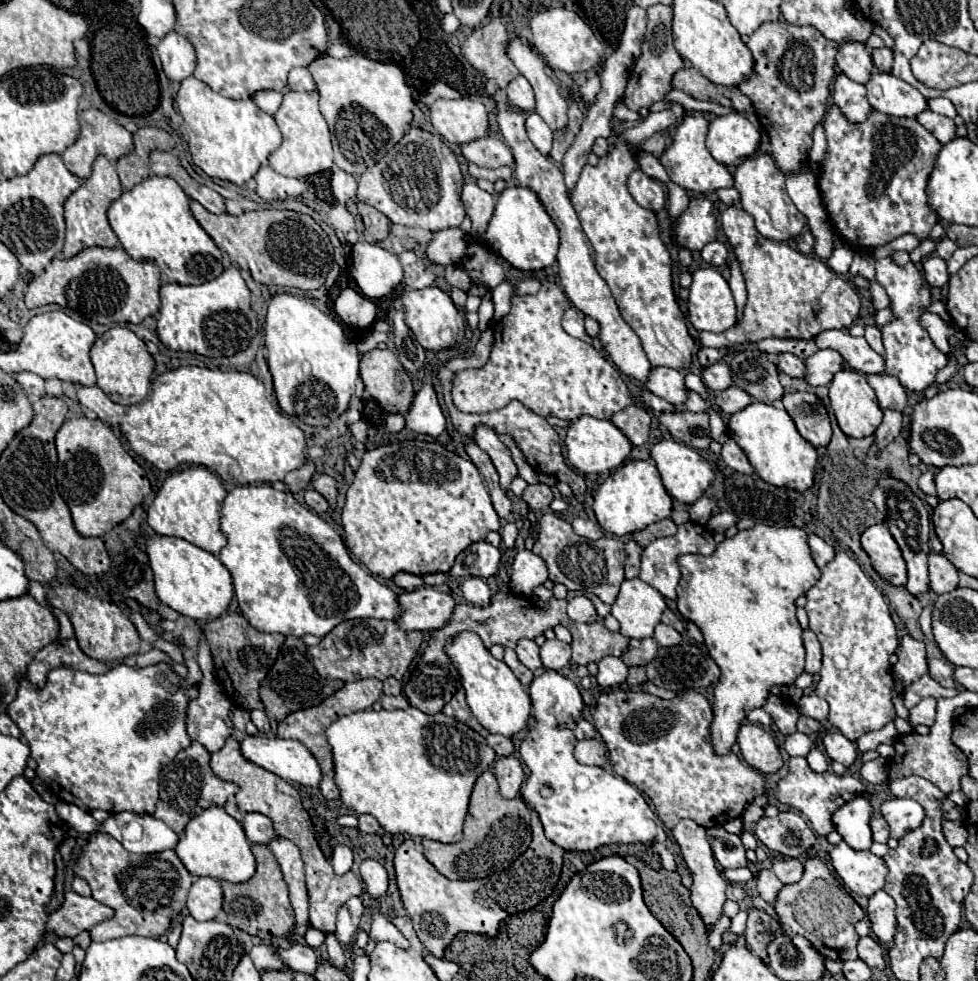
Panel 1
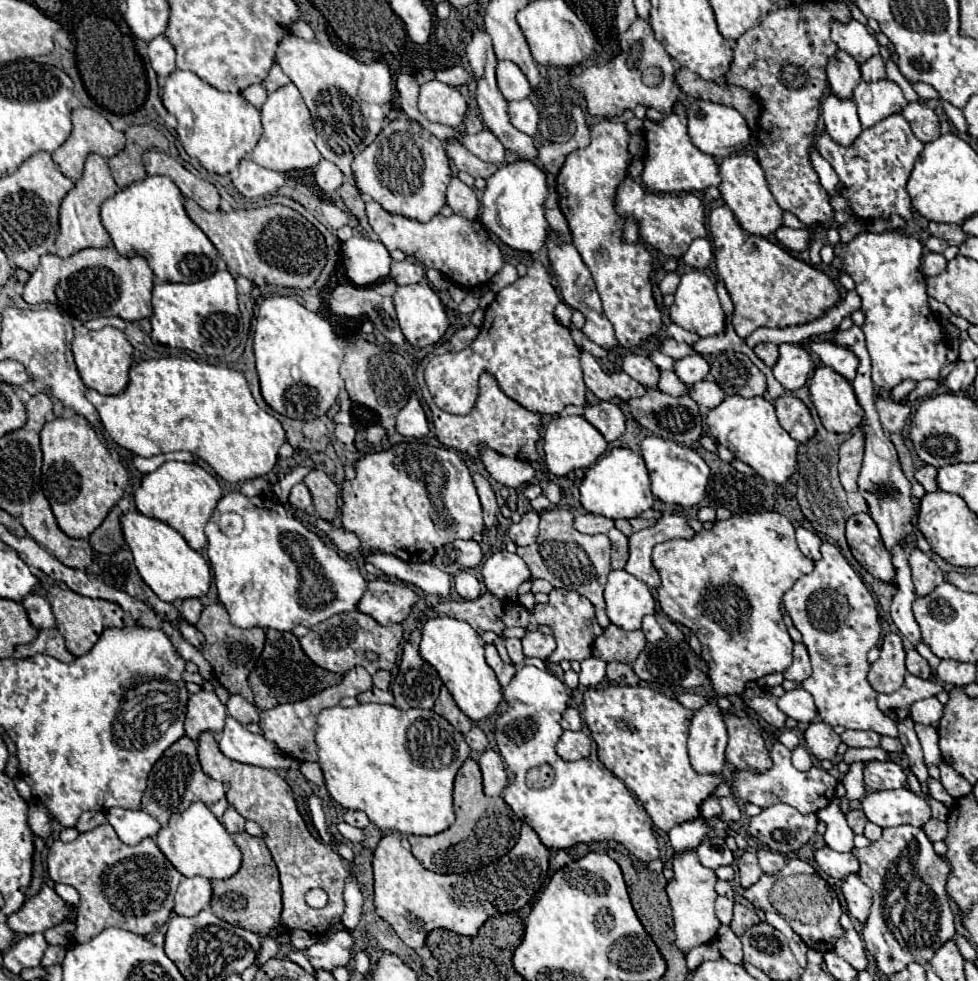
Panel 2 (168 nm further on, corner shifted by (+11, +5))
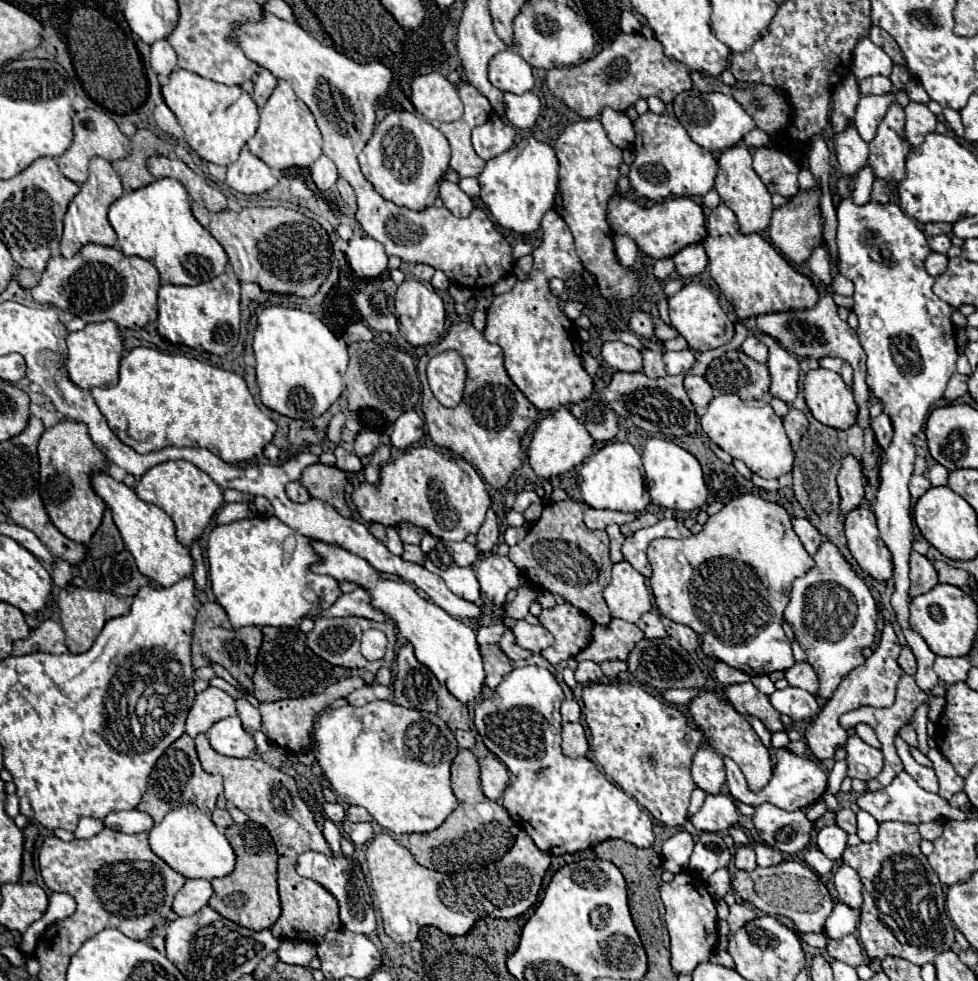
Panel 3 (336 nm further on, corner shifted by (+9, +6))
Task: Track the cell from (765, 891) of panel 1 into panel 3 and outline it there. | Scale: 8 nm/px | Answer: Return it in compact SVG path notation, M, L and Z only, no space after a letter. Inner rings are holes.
M738 847L734 861L736 861L736 869L740 869L740 871L756 869L756 855L754 855L752 847Z

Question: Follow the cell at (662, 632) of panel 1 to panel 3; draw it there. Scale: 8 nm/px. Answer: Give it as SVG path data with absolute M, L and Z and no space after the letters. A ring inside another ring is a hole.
M654 611L644 613L644 615L640 617L640 621L638 621L638 627L644 631L644 635L646 635L648 639L658 639L658 637L666 637L666 635L668 635L668 633L664 631L664 627L662 627L660 615L654 613Z

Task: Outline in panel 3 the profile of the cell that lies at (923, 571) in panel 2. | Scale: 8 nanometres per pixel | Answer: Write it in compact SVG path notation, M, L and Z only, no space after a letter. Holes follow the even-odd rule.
M916 551L910 553L910 581L910 597L928 593L932 587L938 585L938 573L934 565L926 559L926 555L920 555Z

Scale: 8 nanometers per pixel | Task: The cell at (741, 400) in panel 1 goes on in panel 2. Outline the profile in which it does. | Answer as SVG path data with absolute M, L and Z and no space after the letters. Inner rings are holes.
M702 380L702 382L696 382L688 396L702 408L708 408L712 410L714 406L718 406L722 400L724 400L724 394L722 390L718 390L718 384L714 380Z

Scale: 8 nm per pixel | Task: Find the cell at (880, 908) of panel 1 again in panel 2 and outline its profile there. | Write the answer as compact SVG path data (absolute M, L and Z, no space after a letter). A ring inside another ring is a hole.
M848 874L842 880L842 894L846 898L850 914L864 924L870 912L870 888L856 874Z

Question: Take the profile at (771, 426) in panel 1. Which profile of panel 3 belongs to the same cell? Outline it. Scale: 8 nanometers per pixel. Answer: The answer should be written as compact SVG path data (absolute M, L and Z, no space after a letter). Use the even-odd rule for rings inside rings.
M718 395L710 401L706 415L700 419L704 433L734 459L742 459L750 471L764 479L778 479L792 471L794 451L782 427L782 419L762 399L740 399L736 395Z

